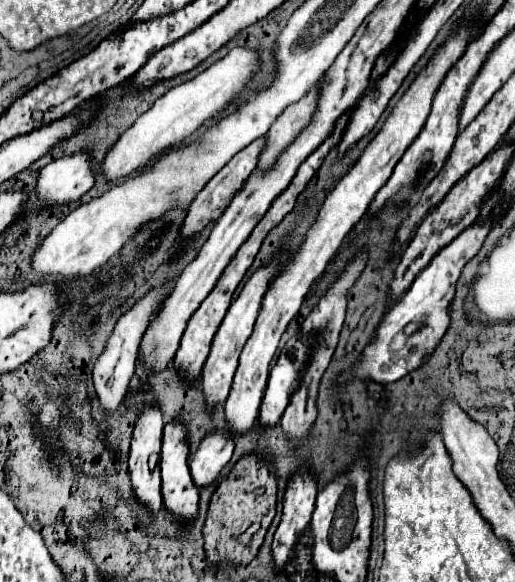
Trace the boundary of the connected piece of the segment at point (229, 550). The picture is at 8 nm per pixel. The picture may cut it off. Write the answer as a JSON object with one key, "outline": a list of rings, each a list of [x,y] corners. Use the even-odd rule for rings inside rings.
{"outline":[[[242,455],[242,459],[234,465],[234,469],[226,475],[226,479],[220,483],[220,487],[214,491],[208,519],[204,525],[204,551],[206,561],[210,565],[218,565],[218,561],[226,561],[230,565],[248,565],[256,555],[264,541],[264,535],[268,531],[268,525],[272,523],[276,513],[276,477],[268,469],[266,463],[260,461],[258,455]],[[250,525],[258,525],[252,541],[248,545],[240,543],[240,537],[246,533]]]}

